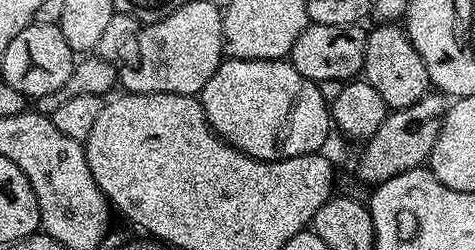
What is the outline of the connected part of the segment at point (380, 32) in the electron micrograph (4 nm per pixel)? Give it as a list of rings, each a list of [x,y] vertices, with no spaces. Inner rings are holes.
[[[382,23],[373,28],[368,31],[366,41],[363,82],[374,85],[374,89],[378,89],[382,101],[386,101],[390,109],[414,106],[430,91],[426,65],[422,57],[414,49],[414,45],[408,39],[408,32],[403,26],[396,23]]]

